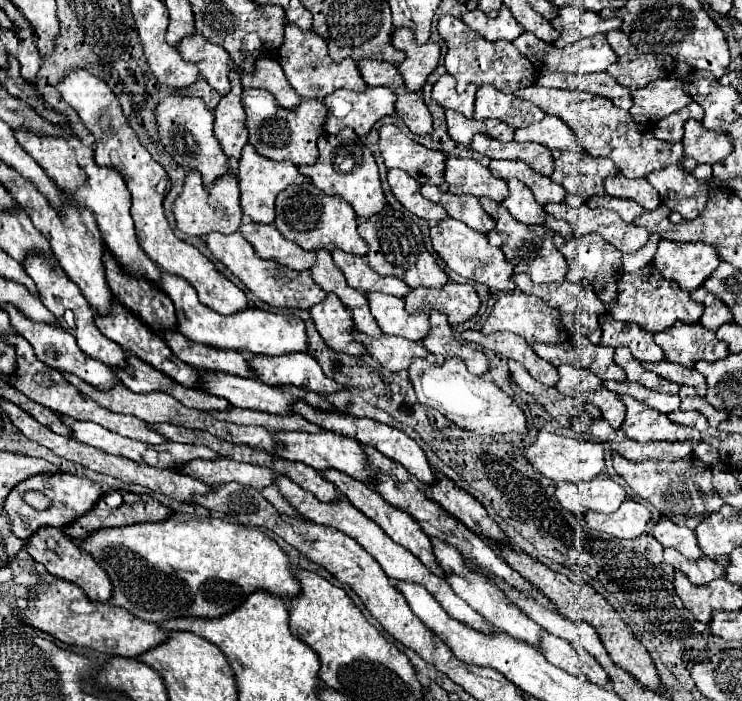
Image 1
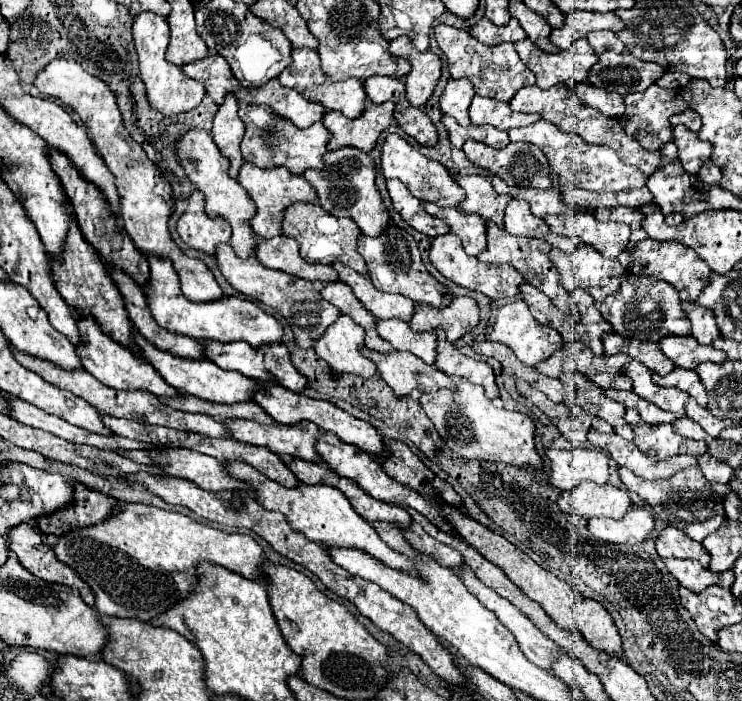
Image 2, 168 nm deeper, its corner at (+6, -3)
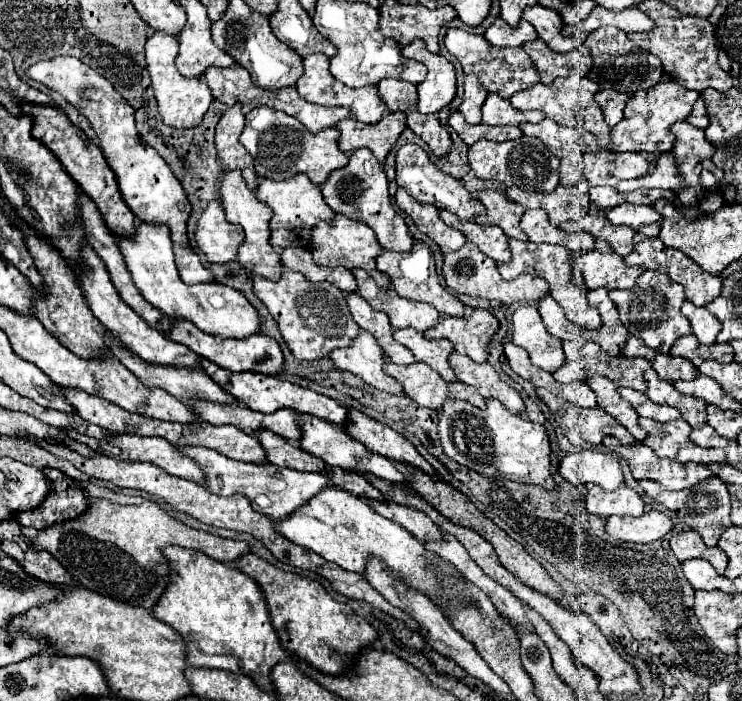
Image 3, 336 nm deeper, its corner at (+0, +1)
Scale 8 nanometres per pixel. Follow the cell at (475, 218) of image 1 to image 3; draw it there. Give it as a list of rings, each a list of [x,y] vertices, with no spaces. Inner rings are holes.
[[[458,221],[456,229],[466,235],[484,255],[492,257],[494,261],[510,261],[508,237],[498,225],[478,225],[474,221]]]

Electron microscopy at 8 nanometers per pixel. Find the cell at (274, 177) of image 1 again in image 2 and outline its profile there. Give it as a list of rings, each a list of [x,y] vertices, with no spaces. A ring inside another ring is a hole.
[[[244,163],[238,175],[238,181],[244,185],[244,189],[248,191],[250,199],[256,203],[258,213],[256,217],[250,221],[252,229],[256,235],[260,235],[262,239],[270,239],[276,235],[282,235],[282,219],[284,219],[284,211],[294,205],[294,203],[314,203],[318,199],[316,191],[312,189],[312,185],[300,177],[300,175],[292,175],[286,167],[278,167],[278,169],[260,169],[252,163]]]

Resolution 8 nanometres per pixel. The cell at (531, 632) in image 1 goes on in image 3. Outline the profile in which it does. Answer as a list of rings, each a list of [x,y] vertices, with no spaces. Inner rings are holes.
[[[366,499],[366,503],[372,509],[376,509],[376,513],[380,513],[382,517],[388,517],[388,519],[404,525],[404,529],[408,529],[410,533],[416,533],[416,537],[420,537],[420,541],[424,541],[424,543],[444,539],[442,531],[430,521],[430,517],[426,517],[424,513],[420,513],[416,509],[396,505],[392,501],[370,501],[370,499]]]

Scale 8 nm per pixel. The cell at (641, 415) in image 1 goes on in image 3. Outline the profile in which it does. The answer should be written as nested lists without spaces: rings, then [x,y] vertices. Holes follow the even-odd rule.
[[[640,417],[638,423],[648,431],[644,445],[648,445],[658,457],[666,457],[672,461],[696,461],[696,463],[712,463],[726,461],[726,453],[722,449],[702,449],[690,441],[692,427],[684,419],[658,423]]]

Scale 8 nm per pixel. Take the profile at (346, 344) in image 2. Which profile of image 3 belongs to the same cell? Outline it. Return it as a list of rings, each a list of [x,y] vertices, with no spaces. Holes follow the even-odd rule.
[[[360,329],[358,335],[350,341],[348,347],[340,347],[334,349],[330,353],[330,359],[334,361],[334,365],[342,371],[350,371],[358,377],[362,377],[368,385],[382,389],[386,393],[404,393],[400,389],[400,385],[384,373],[382,363],[384,363],[384,351],[382,347],[376,343],[374,335],[368,333],[366,329]]]

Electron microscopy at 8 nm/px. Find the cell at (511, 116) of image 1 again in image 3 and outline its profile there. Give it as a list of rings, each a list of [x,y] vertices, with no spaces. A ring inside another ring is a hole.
[[[488,93],[482,105],[482,123],[484,125],[514,125],[520,123],[538,123],[544,119],[542,111],[518,111],[510,105],[508,99],[502,99],[498,93]]]

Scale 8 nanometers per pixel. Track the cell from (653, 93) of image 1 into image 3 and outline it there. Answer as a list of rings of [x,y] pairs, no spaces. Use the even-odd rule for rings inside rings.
[[[658,83],[652,89],[632,93],[624,109],[624,119],[612,129],[612,143],[608,147],[612,147],[614,151],[638,151],[654,155],[670,151],[674,147],[674,135],[670,131],[672,123],[684,121],[698,97],[698,91],[686,89],[678,83]]]

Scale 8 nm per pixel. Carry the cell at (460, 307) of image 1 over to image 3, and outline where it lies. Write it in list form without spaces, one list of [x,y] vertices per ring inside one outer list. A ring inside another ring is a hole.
[[[476,307],[472,309],[470,315],[464,317],[440,317],[438,325],[424,331],[424,337],[428,339],[444,337],[454,345],[462,347],[470,359],[482,363],[486,361],[486,345],[490,337],[496,333],[496,329],[498,319],[490,311]]]

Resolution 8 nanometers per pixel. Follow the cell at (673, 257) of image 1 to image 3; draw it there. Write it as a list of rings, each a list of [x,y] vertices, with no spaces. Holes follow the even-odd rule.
[[[636,235],[636,237],[634,237],[634,249],[632,249],[632,253],[628,253],[628,255],[624,257],[624,261],[626,261],[628,265],[638,265],[638,267],[648,269],[648,271],[660,271],[660,273],[668,275],[672,281],[684,285],[686,299],[692,301],[694,305],[706,305],[708,301],[712,301],[714,297],[718,297],[718,295],[720,295],[720,289],[722,289],[722,277],[704,273],[704,269],[700,269],[700,265],[696,265],[696,261],[692,261],[692,259],[690,259],[688,255],[684,255],[680,249],[666,247],[658,237]]]

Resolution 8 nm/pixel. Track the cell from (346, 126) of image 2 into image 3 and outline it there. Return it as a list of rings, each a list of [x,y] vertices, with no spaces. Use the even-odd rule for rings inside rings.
[[[386,111],[378,123],[360,123],[354,117],[342,119],[336,123],[336,129],[342,133],[338,139],[338,147],[346,153],[366,147],[374,153],[374,157],[384,163],[388,151],[392,149],[394,141],[400,137],[402,129],[406,127],[404,113]]]

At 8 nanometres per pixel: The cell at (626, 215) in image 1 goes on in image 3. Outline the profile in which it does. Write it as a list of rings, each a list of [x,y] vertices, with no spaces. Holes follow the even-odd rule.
[[[622,203],[612,207],[606,217],[608,221],[612,221],[612,225],[628,225],[636,231],[642,225],[660,221],[660,215],[654,211],[652,205],[632,205],[632,203]]]

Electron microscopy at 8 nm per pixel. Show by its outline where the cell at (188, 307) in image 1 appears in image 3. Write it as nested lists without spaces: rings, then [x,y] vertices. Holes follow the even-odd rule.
[[[138,225],[136,241],[120,241],[120,251],[124,253],[124,261],[132,279],[142,293],[142,297],[162,311],[170,319],[190,321],[204,333],[244,339],[260,333],[260,315],[254,305],[236,289],[220,285],[220,283],[200,283],[200,285],[184,285],[178,277],[178,269],[174,263],[174,249],[168,229],[164,225]]]

